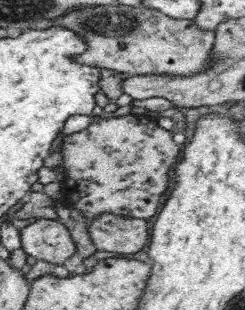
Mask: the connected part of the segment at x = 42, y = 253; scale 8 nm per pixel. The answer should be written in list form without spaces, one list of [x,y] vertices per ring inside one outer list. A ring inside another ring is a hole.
[[[38,219],[20,230],[21,248],[30,260],[64,264],[76,253],[75,242],[65,223]]]

